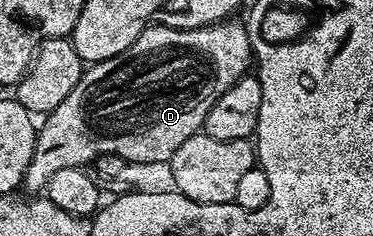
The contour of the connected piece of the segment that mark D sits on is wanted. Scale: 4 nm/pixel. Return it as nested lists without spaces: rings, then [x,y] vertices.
[[[216,22],[207,27],[186,29],[149,25],[126,53],[91,64],[78,85],[70,89],[70,97],[66,97],[66,101],[62,101],[62,105],[39,124],[34,157],[30,157],[23,186],[29,187],[32,193],[43,192],[58,169],[92,165],[100,155],[117,155],[129,163],[169,162],[178,145],[203,128],[218,97],[230,90],[243,75],[249,74],[251,67],[248,66],[253,66],[248,28],[243,22],[234,22]]]

